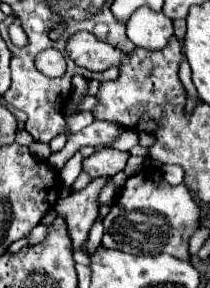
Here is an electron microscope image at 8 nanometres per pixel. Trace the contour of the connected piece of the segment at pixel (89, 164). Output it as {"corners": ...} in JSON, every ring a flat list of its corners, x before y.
{"corners":[[100,148,92,156,84,158,82,166,90,174,90,178,112,178,122,172,128,160,128,152,118,152,112,148]]}

